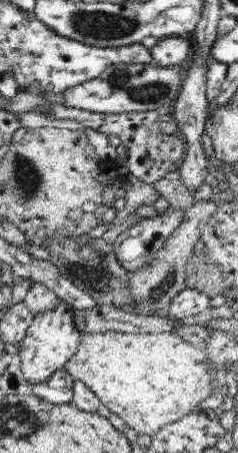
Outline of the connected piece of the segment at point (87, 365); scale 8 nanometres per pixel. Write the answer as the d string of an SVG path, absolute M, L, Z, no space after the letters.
M114 328L108 332L83 333L78 350L64 367L72 375L72 381L84 383L96 393L102 406L106 406L111 413L118 414L138 436L149 437L167 424L192 413L202 400L214 392L218 380L222 378L208 360L204 348L188 344L184 338L168 331L128 333L124 328Z

